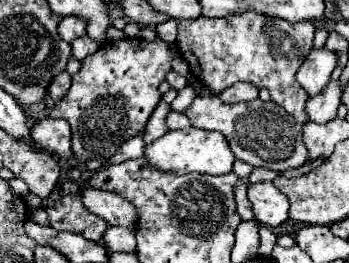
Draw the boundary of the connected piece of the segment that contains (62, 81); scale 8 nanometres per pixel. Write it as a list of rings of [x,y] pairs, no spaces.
[[[64,70],[64,72],[60,72],[60,76],[56,76],[56,80],[50,82],[50,86],[46,88],[46,92],[56,102],[56,100],[60,100],[68,92],[68,88],[70,88],[70,74]]]

